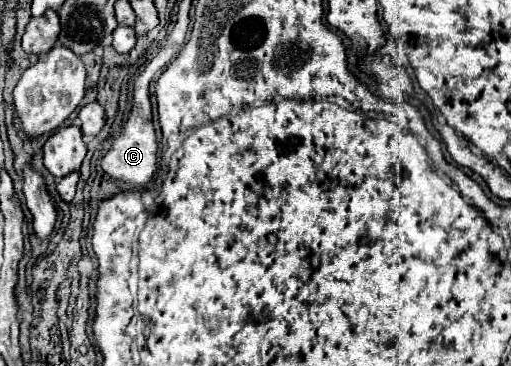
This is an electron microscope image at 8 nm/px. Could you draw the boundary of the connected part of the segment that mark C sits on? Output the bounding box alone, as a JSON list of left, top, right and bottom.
[103,79,157,189]

